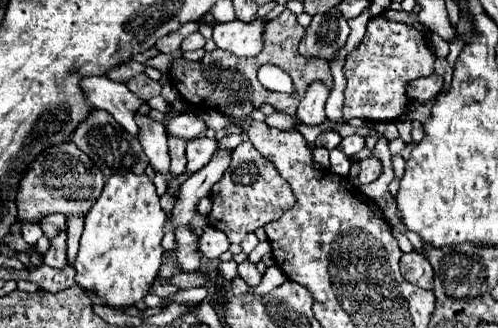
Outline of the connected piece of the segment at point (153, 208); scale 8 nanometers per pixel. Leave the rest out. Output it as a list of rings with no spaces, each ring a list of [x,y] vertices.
[[[118,173],[118,175],[108,177],[104,191],[100,193],[98,201],[84,217],[84,233],[82,233],[78,257],[74,263],[78,285],[98,293],[106,301],[106,305],[116,307],[116,309],[142,301],[144,295],[150,291],[150,285],[156,279],[158,269],[162,265],[164,249],[160,241],[164,237],[164,223],[166,223],[166,213],[162,211],[156,187],[146,173],[142,175]]]

